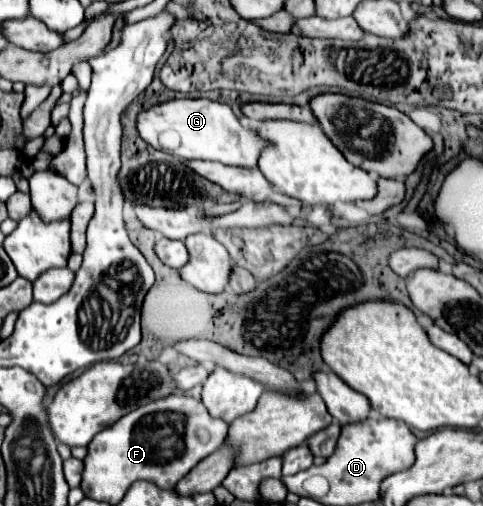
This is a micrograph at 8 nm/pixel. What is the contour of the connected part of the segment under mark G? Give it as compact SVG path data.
M190 97L170 99L154 105L152 109L140 111L138 133L154 149L176 155L180 159L204 159L238 167L256 165L260 151L266 145L266 141L260 139L254 129L246 129L240 125L240 121L226 103Z

